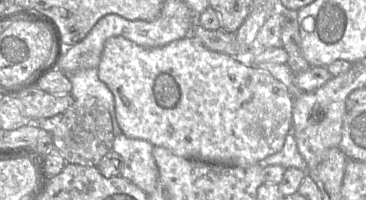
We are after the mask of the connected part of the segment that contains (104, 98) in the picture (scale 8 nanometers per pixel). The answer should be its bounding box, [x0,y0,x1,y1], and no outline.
[64,68,121,136]

